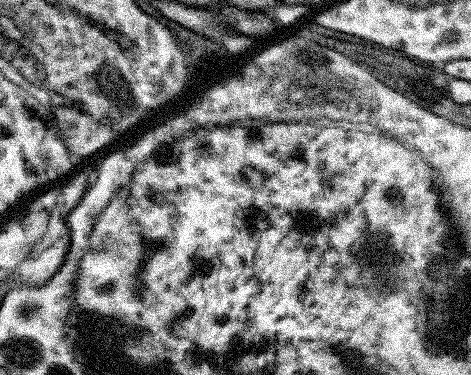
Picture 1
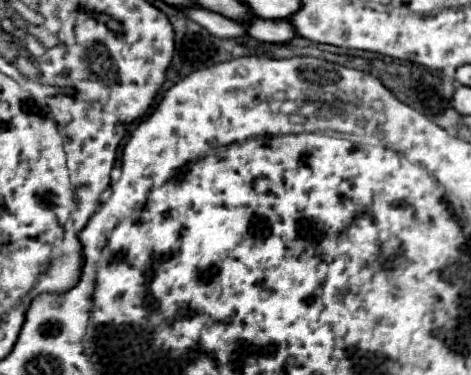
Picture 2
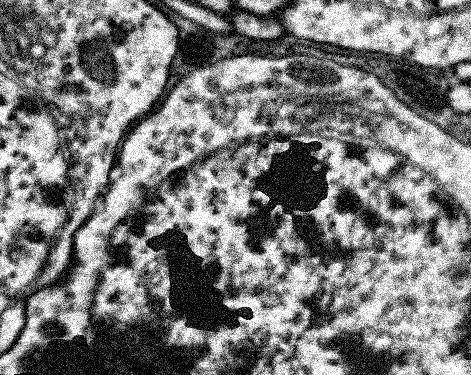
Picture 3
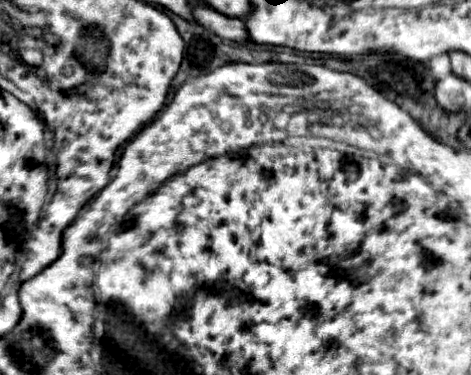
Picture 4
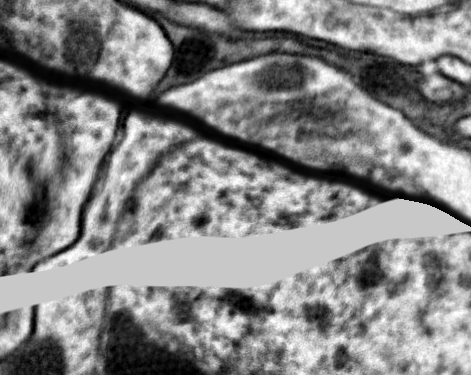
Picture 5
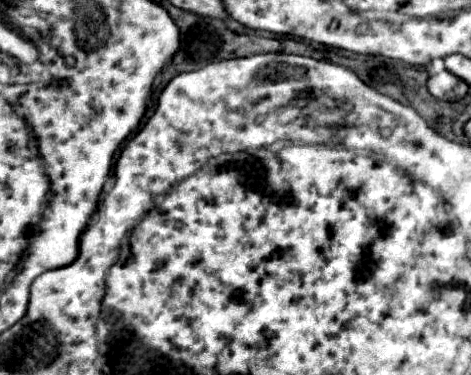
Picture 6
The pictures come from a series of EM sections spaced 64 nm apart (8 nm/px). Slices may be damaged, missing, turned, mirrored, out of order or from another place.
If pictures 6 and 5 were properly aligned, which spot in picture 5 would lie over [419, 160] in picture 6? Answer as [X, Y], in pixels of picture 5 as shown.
[407, 164]

